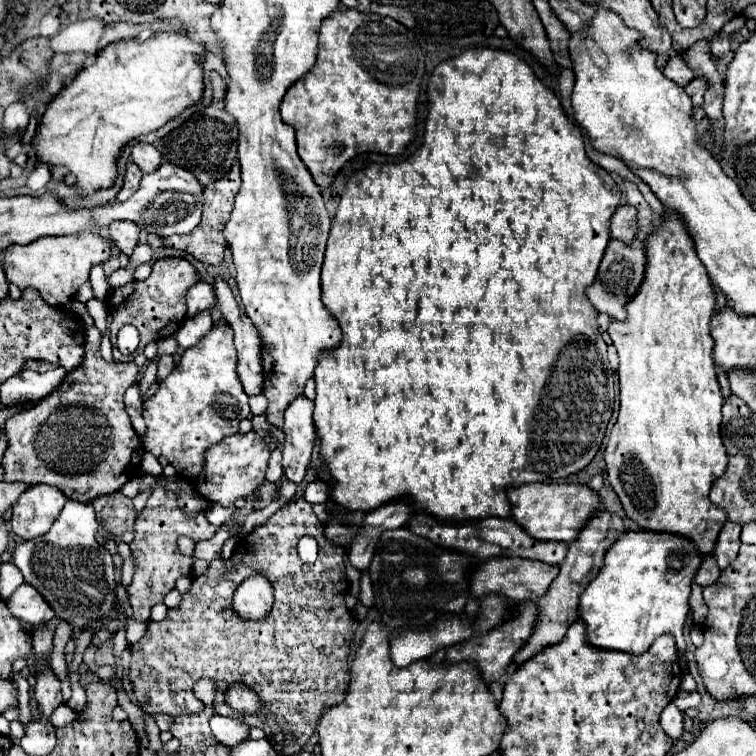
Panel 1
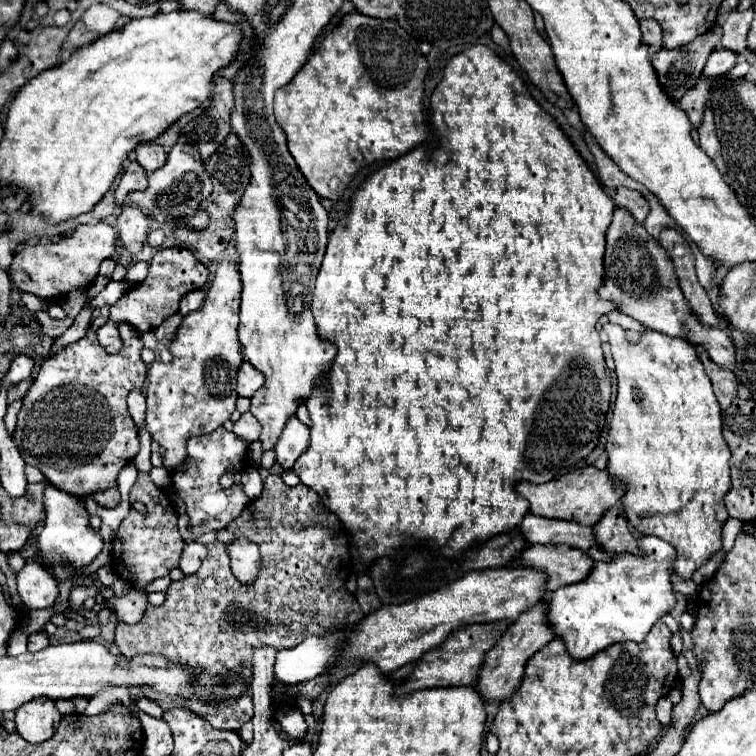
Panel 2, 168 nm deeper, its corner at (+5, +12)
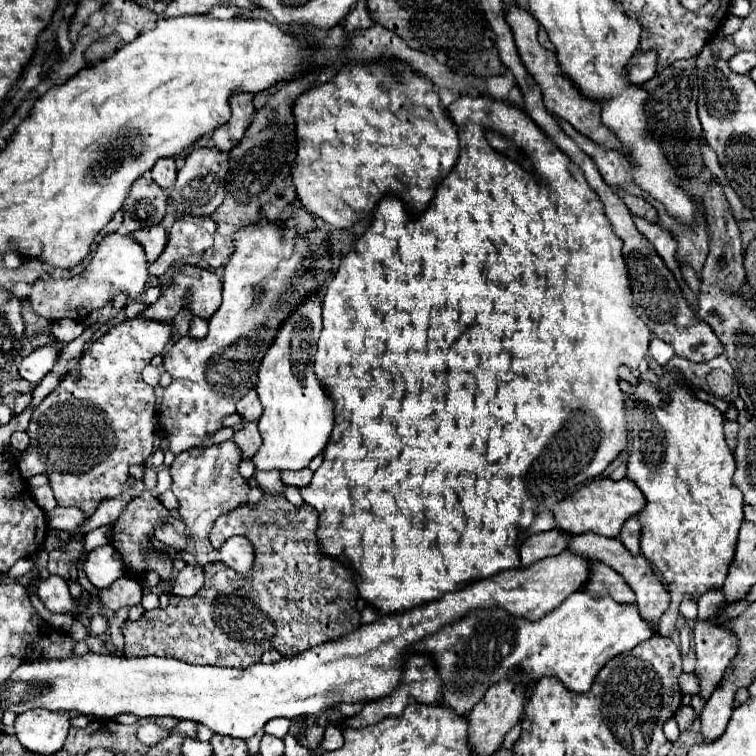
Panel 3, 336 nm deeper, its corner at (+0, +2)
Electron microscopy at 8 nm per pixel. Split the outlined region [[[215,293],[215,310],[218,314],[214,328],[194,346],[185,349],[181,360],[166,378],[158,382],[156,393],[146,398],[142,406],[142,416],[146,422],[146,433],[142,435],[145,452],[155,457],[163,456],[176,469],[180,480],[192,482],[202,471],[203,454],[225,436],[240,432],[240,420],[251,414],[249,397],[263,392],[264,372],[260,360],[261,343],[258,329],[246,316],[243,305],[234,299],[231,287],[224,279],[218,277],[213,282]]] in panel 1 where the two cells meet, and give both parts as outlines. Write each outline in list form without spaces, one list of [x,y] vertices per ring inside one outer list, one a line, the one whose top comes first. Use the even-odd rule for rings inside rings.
[[[218,277],[213,282],[213,290],[215,293],[215,310],[220,314],[218,316],[223,319],[225,323],[231,326],[234,333],[235,348],[237,351],[237,376],[239,383],[242,383],[243,392],[249,397],[254,397],[263,392],[264,372],[260,360],[261,343],[259,339],[258,329],[254,326],[246,316],[243,310],[243,305],[239,305],[234,299],[231,287],[224,279]]]
[[[220,317],[216,318],[214,328],[194,346],[185,349],[181,360],[166,378],[158,382],[156,393],[146,398],[142,406],[142,416],[146,422],[146,433],[142,435],[145,452],[155,457],[163,456],[176,469],[180,480],[192,482],[202,471],[203,454],[225,436],[240,432],[240,420],[251,414],[249,396],[243,392],[242,383],[237,376],[237,351],[231,326]]]

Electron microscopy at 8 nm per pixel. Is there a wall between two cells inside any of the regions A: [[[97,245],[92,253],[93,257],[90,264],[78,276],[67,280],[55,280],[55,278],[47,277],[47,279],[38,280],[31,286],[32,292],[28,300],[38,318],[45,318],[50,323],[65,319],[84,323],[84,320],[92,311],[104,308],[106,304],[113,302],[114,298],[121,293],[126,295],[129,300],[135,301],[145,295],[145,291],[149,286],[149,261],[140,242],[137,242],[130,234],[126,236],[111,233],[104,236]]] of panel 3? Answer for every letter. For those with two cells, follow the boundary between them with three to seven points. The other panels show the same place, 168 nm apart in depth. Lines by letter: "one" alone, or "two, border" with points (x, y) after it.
A: one

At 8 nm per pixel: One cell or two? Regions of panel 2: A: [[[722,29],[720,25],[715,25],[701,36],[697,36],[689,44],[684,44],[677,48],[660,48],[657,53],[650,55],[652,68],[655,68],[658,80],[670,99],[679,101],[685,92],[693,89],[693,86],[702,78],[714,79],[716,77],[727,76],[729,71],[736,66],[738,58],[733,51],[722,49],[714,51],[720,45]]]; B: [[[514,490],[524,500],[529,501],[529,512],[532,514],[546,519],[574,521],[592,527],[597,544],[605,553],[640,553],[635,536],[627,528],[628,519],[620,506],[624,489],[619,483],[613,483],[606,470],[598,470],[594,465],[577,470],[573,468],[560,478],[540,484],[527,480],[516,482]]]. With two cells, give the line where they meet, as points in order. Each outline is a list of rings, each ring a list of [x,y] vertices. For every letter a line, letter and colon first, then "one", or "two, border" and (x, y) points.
A: two, border (714, 51), (704, 63), (701, 72), (703, 77)
B: two, border (619, 506), (610, 507), (591, 526)

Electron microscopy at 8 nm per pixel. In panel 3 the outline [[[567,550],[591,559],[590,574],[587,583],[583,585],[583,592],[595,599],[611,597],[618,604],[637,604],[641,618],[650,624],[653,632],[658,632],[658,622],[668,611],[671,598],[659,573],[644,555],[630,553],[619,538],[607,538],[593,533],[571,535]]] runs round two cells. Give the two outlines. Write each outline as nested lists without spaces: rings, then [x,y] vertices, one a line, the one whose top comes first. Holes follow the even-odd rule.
[[[593,533],[571,535],[567,550],[582,554],[582,556],[586,556],[591,561],[605,563],[610,568],[613,568],[615,572],[618,572],[620,576],[623,576],[626,579],[626,583],[634,591],[641,618],[650,624],[653,632],[658,632],[658,622],[660,622],[661,616],[668,611],[671,598],[659,573],[657,573],[655,567],[648,562],[648,559],[644,555],[633,555],[630,553],[630,550],[620,542],[619,538],[607,538],[606,536],[599,536],[599,534]]]
[[[591,561],[589,572],[587,583],[583,585],[583,592],[595,599],[611,597],[618,604],[637,604],[630,585],[613,568],[599,561]]]

